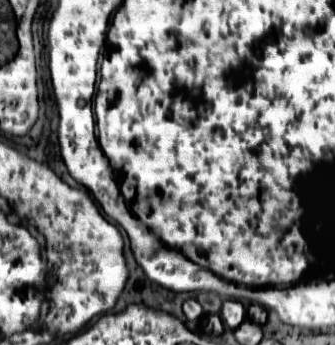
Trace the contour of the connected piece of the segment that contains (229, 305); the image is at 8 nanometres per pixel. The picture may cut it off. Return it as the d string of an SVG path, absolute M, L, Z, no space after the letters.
M225 301L221 307L221 319L227 327L237 329L245 319L245 307L239 301Z

